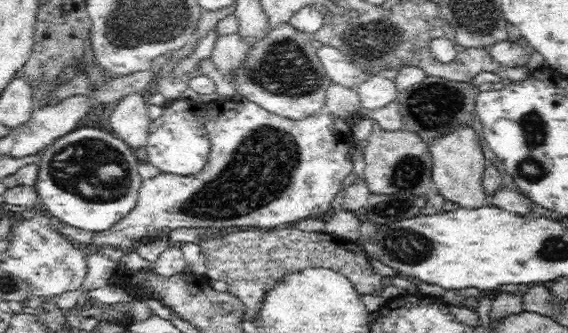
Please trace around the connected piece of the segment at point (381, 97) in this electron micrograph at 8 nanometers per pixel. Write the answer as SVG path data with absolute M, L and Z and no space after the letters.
M372 74L366 81L357 85L361 107L368 110L380 109L387 103L396 101L398 90L394 80L385 78L383 74Z

